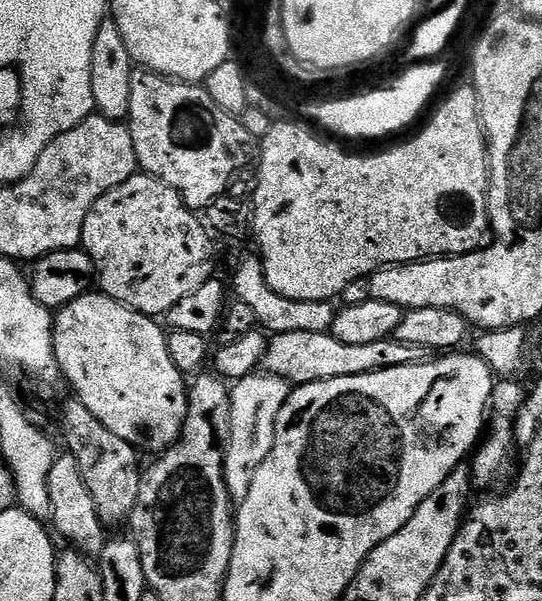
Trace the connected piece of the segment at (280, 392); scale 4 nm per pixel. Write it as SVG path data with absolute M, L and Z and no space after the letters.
M256 372L247 378L240 378L231 386L231 435L227 441L223 475L232 499L242 500L249 496L249 484L253 484L257 468L261 468L273 448L277 416L287 403L292 389L286 378L274 378L266 372Z

